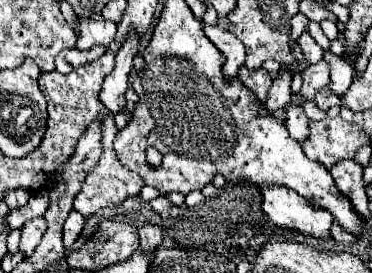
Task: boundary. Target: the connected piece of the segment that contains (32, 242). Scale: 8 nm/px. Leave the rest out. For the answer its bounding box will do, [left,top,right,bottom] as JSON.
[19,217,47,257]

